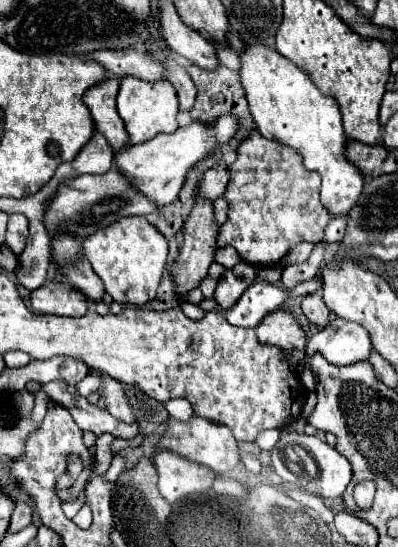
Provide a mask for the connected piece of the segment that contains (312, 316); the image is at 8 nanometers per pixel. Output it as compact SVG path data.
M320 292L302 298L302 312L304 312L304 316L306 316L314 326L318 326L318 328L324 328L324 326L328 324L328 314L330 314L330 310L328 310L328 306L324 304Z

